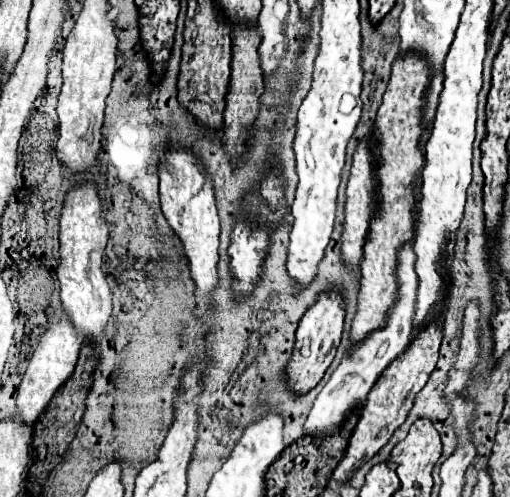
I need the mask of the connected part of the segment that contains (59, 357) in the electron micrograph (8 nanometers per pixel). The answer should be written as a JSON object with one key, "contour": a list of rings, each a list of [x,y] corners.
{"contour":[[[61,319],[59,323],[55,323],[47,329],[47,333],[41,337],[33,357],[29,359],[27,371],[17,389],[17,409],[19,409],[19,419],[23,423],[27,423],[27,425],[35,423],[35,417],[39,417],[47,409],[47,405],[49,405],[51,397],[57,393],[57,389],[73,375],[73,369],[75,369],[75,363],[79,357],[79,349],[81,349],[81,341],[77,337],[75,327],[67,319]]]}

